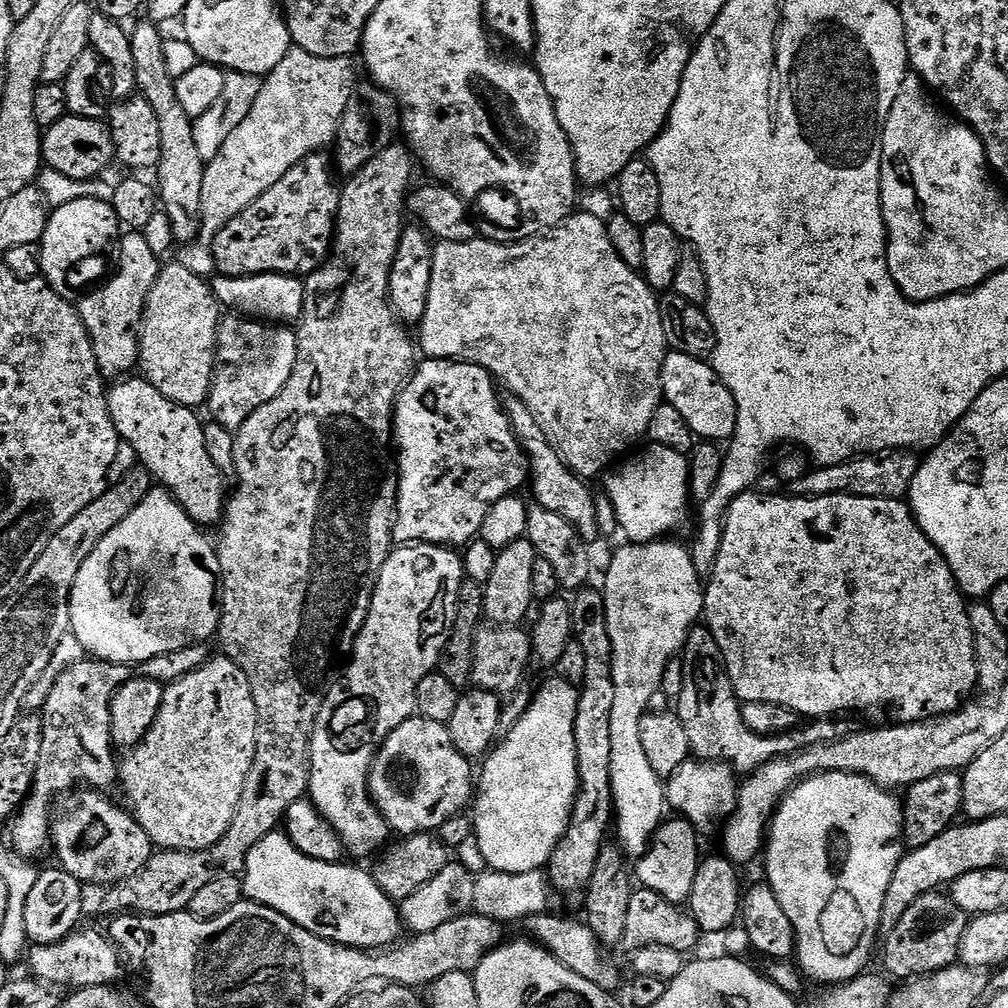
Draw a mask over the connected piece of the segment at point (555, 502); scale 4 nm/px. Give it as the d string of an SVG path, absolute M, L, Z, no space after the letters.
M515 398L509 401L506 404L508 420L516 431L520 447L528 457L530 488L532 484L532 492L536 495L535 503L546 510L554 510L554 514L562 514L562 518L575 526L585 542L592 542L596 536L596 500L592 497L591 490L584 485L587 483L564 465L558 450L548 442L542 426L536 421L534 414L530 414L528 407Z

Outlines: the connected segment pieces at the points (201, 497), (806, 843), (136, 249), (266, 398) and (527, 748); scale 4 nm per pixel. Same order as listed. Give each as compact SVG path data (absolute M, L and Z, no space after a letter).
M143 378L132 379L121 379L113 383L106 392L108 416L118 430L121 441L136 451L137 461L151 474L153 481L161 489L171 492L172 497L184 507L186 514L196 521L197 525L219 525L226 511L225 477L214 466L214 462L210 462L210 454L206 454L205 425L200 424L199 418L196 417L197 413L193 409L170 402L150 381Z
M817 772L815 776L809 776L800 781L776 809L771 825L766 833L766 857L768 856L768 877L766 883L772 889L772 893L778 898L778 906L790 918L790 926L794 926L796 935L795 959L798 967L809 981L817 980L823 986L835 986L844 983L845 980L853 980L861 975L872 956L872 947L876 944L876 936L881 935L880 919L882 918L882 902L886 898L886 890L890 887L890 878L894 878L894 870L906 851L904 843L904 810L899 799L896 800L891 791L875 784L864 776L853 772Z
M128 230L119 237L118 249L120 248L120 265L116 273L105 282L101 288L93 290L89 296L78 300L78 311L86 328L86 334L94 348L94 358L98 362L98 370L105 381L116 382L127 377L128 372L137 367L140 362L140 323L144 317L144 307L150 298L150 290L154 290L154 282L158 278L162 267L161 257L156 256L150 250L150 244L146 242L143 231Z
M239 314L225 315L216 339L216 365L206 405L206 411L212 415L211 423L235 434L254 410L282 394L282 386L294 374L297 358L298 342L291 327Z
M551 678L552 680L548 680L545 682L544 685L537 687L535 689L533 698L532 698L532 705L526 710L524 714L522 714L522 718L518 718L518 722L515 726L508 731L508 733L503 736L503 738L487 753L486 759L483 761L484 769L479 769L478 772L478 795L475 797L474 800L474 808L476 804L476 816L474 815L474 839L476 845L478 846L478 850L482 852L482 858L484 859L485 865L491 871L494 872L505 872L506 874L526 874L527 872L538 872L541 871L547 865L548 860L554 854L554 850L558 846L558 842L563 838L566 834L566 830L568 829L568 824L572 820L572 807L574 806L574 798L576 797L576 747L574 746L574 714L578 710L578 698L580 697L580 693L578 688L574 685L571 685L566 679L561 678Z

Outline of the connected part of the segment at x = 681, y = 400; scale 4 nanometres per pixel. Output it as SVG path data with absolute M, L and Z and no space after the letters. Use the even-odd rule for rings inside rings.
M669 351L662 362L660 375L660 391L663 399L682 418L686 418L686 426L690 426L693 437L704 442L731 441L736 432L736 403L734 394L718 378L708 360L690 358L690 354Z

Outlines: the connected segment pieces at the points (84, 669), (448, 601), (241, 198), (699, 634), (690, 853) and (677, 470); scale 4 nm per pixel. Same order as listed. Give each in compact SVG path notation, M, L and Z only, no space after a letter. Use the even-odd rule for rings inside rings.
M86 658L67 668L58 676L58 682L54 682L54 690L50 690L50 698L46 698L42 709L42 754L36 763L32 791L24 797L10 824L11 847L16 855L36 862L44 851L52 848L52 803L56 796L81 786L88 790L108 790L104 788L117 783L118 756L112 742L110 710L114 694L133 676L129 665Z
M409 544L407 546L397 547L388 553L386 562L382 566L382 570L378 574L378 582L376 589L372 595L372 605L368 611L366 622L362 626L362 630L358 634L356 644L352 647L350 663L343 669L342 675L335 684L332 685L329 693L325 696L320 713L316 719L315 726L312 727L312 739L308 745L308 755L310 757L310 767L308 770L308 791L312 804L318 810L318 814L324 817L326 823L336 832L343 851L353 856L351 859L356 862L364 862L367 856L375 857L389 843L390 829L388 823L382 818L377 811L375 804L372 803L371 796L368 795L368 772L372 768L372 760L376 757L376 749L384 743L394 730L398 730L398 726L402 726L402 722L412 719L416 712L416 691L418 690L418 682L422 682L422 678L426 678L429 672L433 671L440 663L440 655L446 646L448 636L452 633L454 626L454 618L456 617L456 603L458 602L458 594L462 582L466 579L464 575L464 561L453 549L439 544Z
M293 47L286 58L274 66L272 73L263 77L264 85L250 114L246 114L246 122L226 138L218 155L204 165L199 239L187 245L178 256L186 270L211 277L216 272L216 263L212 260L209 242L222 226L242 214L250 202L266 194L286 170L298 166L307 156L317 155L335 141L346 102L350 102L350 94L358 83L352 63L347 56L318 58Z
M696 626L689 631L688 640L682 649L683 660L684 677L680 680L680 701L674 705L674 711L680 717L691 755L697 761L719 761L721 764L728 764L737 774L751 774L766 762L793 756L803 748L838 742L847 736L853 736L858 730L858 724L852 718L812 718L783 734L754 734L742 722L741 701L737 700L728 674L724 671L720 647L709 628Z
M683 818L665 819L655 834L643 856L635 861L634 880L639 887L654 890L654 894L662 894L666 902L687 905L690 894L694 890L694 874L698 874L698 866L702 859L700 844L696 841L697 829L690 821Z
M649 443L647 447L640 457L629 455L608 480L612 512L621 530L628 535L627 539L634 544L650 544L653 540L667 537L675 528L682 527L688 516L689 457L683 452L670 450L670 446Z

